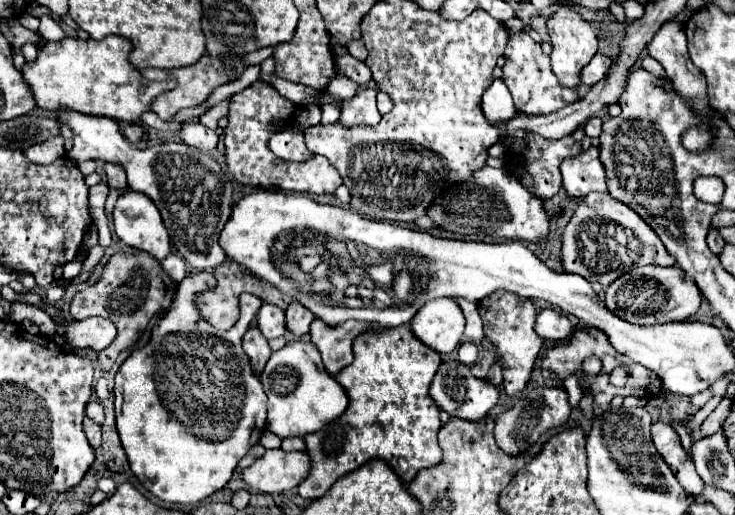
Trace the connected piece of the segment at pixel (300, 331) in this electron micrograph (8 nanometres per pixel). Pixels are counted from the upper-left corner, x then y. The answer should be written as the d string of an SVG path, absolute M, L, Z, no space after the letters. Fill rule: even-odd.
M292 301L288 305L288 309L286 309L286 325L296 337L304 339L308 335L308 331L310 331L312 321L314 321L314 315L304 305L300 305L296 301Z

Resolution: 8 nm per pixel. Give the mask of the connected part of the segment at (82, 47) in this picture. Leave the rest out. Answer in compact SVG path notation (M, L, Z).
M108 35L102 41L96 39L72 39L48 41L38 53L34 65L24 65L22 75L32 87L32 93L42 109L56 109L56 105L68 105L78 113L112 117L116 121L136 123L142 113L152 111L154 99L162 93L166 83L150 83L142 73L132 67L128 55L132 45L120 35Z

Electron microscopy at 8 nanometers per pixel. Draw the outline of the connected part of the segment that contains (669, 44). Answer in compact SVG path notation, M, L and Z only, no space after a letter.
M666 21L652 39L652 45L648 45L648 53L664 65L676 91L682 97L692 99L694 109L706 115L710 109L706 99L706 81L700 69L696 69L688 57L686 33L682 25L678 21Z

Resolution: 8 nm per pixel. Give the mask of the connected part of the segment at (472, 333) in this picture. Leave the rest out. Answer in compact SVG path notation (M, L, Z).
M456 299L458 305L462 307L464 311L464 317L466 317L466 331L464 331L464 337L468 341L482 341L484 339L484 325L482 325L482 319L478 315L478 307L464 301L464 299Z

